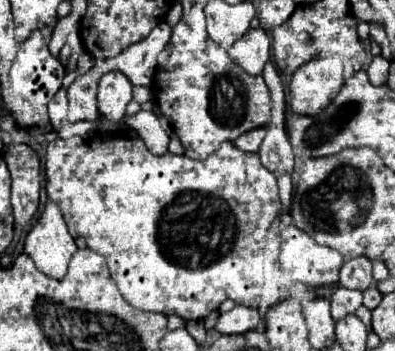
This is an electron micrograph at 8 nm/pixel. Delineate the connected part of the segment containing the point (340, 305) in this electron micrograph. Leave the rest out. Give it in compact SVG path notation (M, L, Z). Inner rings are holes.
M337 286L337 290L331 296L331 316L343 318L349 312L355 312L363 304L363 292L361 290L349 290L343 286Z

